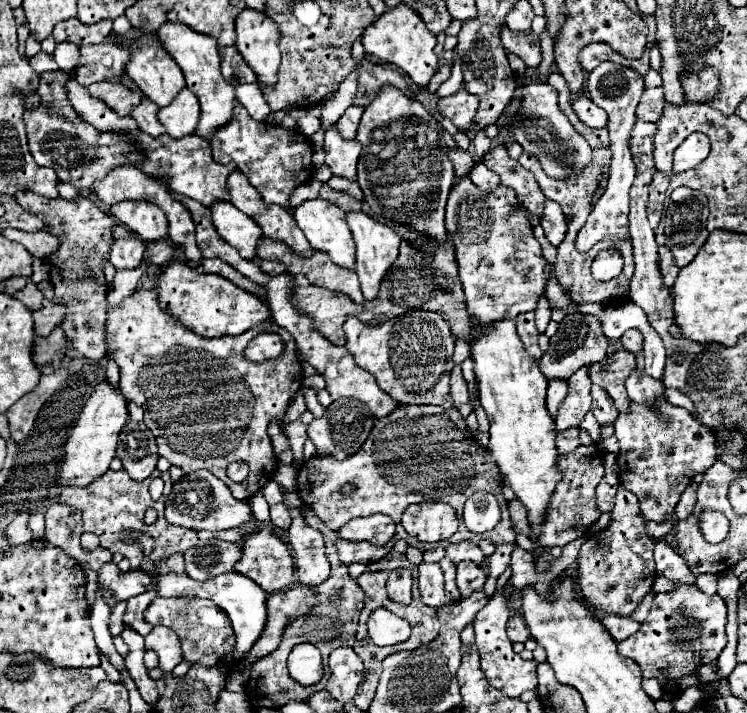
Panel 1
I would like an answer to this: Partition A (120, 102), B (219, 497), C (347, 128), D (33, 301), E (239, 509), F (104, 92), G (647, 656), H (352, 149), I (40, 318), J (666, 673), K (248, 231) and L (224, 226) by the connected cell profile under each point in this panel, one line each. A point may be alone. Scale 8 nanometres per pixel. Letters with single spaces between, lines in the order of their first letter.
A F
B E
C
D
G J
H
I
K L

